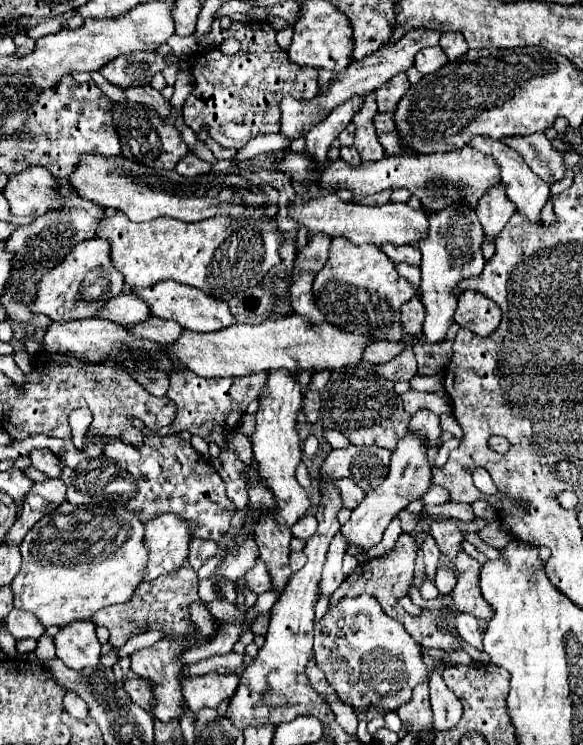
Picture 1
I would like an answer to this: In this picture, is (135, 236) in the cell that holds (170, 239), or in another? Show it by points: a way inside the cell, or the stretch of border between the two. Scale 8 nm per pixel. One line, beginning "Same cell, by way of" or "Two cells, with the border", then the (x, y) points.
Same cell, by way of (146, 242)

